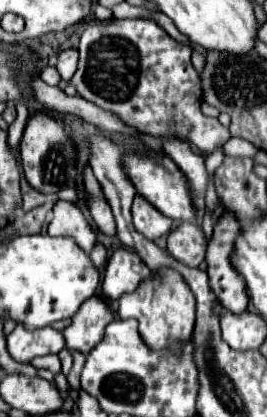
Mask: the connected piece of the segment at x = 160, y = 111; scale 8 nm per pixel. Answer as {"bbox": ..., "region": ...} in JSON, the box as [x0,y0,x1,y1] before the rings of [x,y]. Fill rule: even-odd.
{"bbox":[70,19,230,153],"region":[[[112,19],[112,23],[92,23],[82,33],[78,49],[80,63],[70,85],[76,87],[80,97],[116,113],[126,125],[152,135],[184,133],[184,137],[208,153],[230,139],[228,129],[220,125],[218,119],[206,117],[200,111],[200,77],[192,67],[190,47],[174,41],[154,19]]]}

